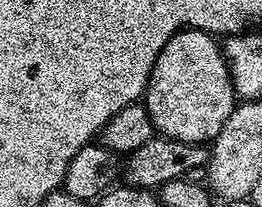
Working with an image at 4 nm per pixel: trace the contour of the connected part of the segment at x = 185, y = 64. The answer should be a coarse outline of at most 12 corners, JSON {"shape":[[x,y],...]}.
{"shape":[[221,43],[158,52],[142,105],[163,137],[211,143],[238,105]]}

